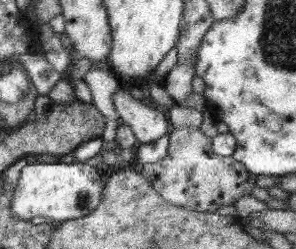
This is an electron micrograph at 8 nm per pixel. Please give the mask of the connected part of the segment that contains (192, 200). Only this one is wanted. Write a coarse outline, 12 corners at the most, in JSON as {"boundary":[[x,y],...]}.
{"boundary":[[199,127],[170,129],[141,175],[164,200],[216,212],[255,176]]}

